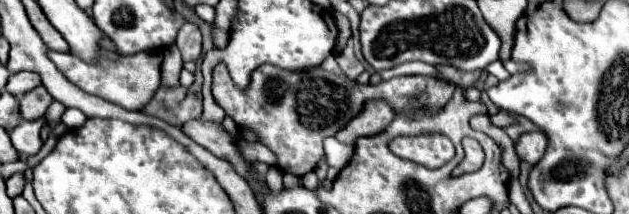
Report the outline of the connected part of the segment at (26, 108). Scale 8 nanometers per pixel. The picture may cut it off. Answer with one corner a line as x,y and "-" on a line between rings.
35,87
35,89
27,91
27,93
21,97
21,101
19,101
21,119
25,119
25,121
35,121
35,119
43,117
51,101
53,101
51,95
49,95
43,87

